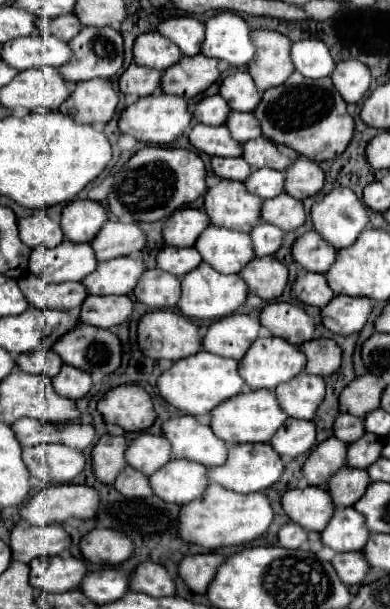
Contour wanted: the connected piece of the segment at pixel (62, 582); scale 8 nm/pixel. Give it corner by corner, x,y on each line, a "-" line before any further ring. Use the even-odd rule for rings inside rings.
51,556
31,560
29,568
29,582
35,590
41,592
69,592
71,588
77,588
83,576
87,574
85,562
73,556

